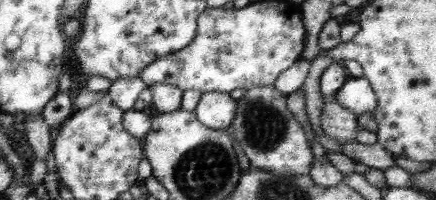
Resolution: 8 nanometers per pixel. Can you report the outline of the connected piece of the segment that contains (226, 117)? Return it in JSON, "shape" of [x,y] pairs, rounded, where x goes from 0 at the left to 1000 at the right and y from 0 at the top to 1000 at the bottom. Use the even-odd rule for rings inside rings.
{"shape":[[[489,455],[459,465],[459,495],[440,555],[463,625],[507,650],[532,615],[550,540],[553,510],[525,485],[523,465]]]}

